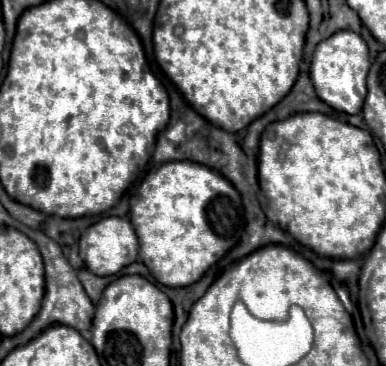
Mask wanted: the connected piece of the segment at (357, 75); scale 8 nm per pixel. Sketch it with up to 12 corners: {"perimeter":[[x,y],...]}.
{"perimeter":[[340,30],[316,46],[310,78],[320,100],[358,114],[366,42]]}

